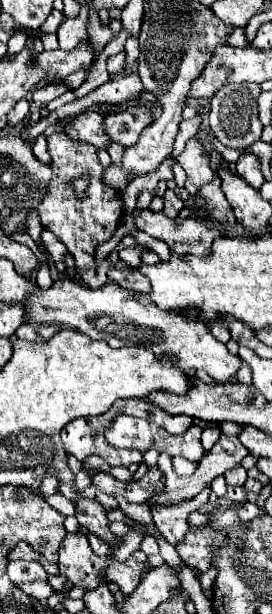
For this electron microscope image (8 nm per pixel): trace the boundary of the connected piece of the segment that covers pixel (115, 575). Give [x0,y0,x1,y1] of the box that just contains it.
[58,532,146,594]

